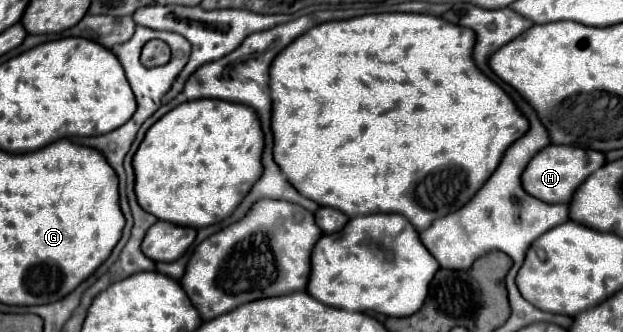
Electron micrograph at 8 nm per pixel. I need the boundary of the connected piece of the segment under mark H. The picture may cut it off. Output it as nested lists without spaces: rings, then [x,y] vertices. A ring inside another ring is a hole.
[[[547,145],[543,147],[525,167],[521,173],[521,183],[527,193],[533,197],[539,197],[541,201],[547,203],[569,203],[571,195],[575,193],[575,187],[587,179],[593,171],[603,167],[605,155],[599,151],[587,151],[581,147],[563,147],[563,145]]]

